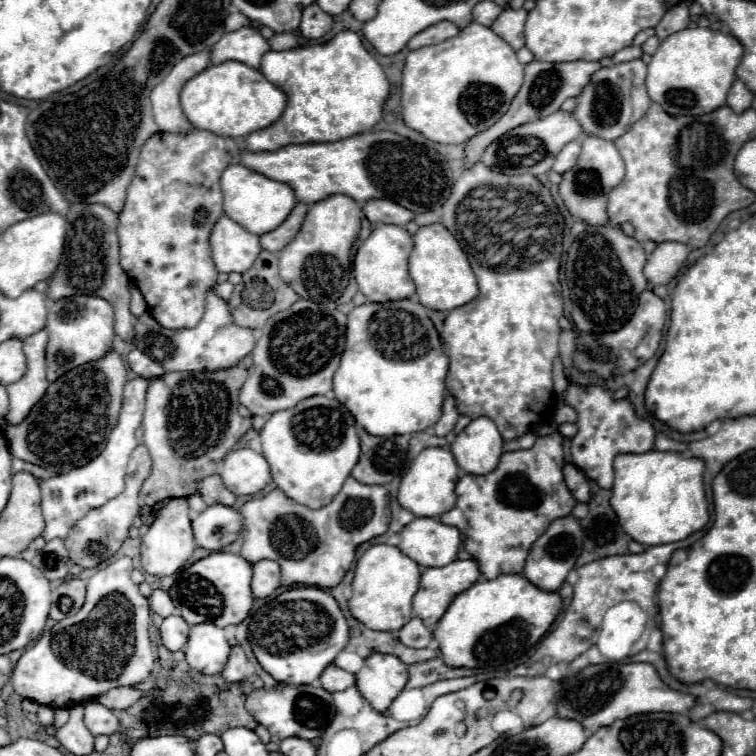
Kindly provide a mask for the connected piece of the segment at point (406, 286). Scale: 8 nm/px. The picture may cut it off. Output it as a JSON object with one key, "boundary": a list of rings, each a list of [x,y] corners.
{"boundary":[[[391,224],[377,226],[371,232],[371,236],[359,246],[353,260],[353,272],[355,272],[359,292],[369,302],[403,300],[415,294],[415,284],[407,272],[407,258],[411,248],[413,248],[411,234],[403,226],[391,226]]]}

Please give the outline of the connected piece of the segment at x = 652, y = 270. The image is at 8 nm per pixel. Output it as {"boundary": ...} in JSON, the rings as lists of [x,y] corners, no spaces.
{"boundary":[[[663,242],[659,244],[653,254],[649,256],[647,264],[645,264],[645,276],[653,286],[659,284],[669,284],[679,268],[683,266],[685,258],[689,254],[689,246],[681,244],[681,242]]]}

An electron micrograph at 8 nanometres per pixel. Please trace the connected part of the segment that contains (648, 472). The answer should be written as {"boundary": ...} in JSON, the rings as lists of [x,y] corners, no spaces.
{"boundary":[[[675,452],[619,454],[615,458],[615,482],[609,502],[621,528],[645,546],[679,542],[701,530],[709,522],[703,468],[703,460],[685,458]]]}

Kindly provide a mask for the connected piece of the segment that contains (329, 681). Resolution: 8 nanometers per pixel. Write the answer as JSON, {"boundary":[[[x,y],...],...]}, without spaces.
{"boundary":[[[329,664],[325,670],[323,670],[323,674],[321,674],[321,686],[327,690],[327,692],[341,692],[341,690],[345,690],[345,688],[349,688],[349,686],[353,686],[355,684],[355,676],[353,674],[349,674],[349,672],[345,672],[345,670],[341,670],[341,668],[337,668],[335,664]]]}

